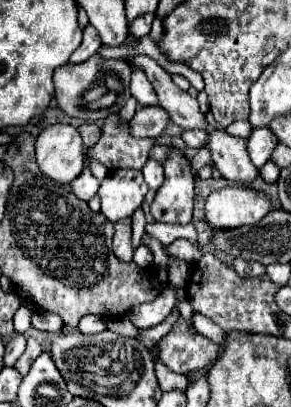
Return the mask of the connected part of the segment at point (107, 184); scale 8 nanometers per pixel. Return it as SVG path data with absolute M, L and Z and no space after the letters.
M116 169L110 171L102 181L98 195L102 199L102 213L106 219L116 223L122 217L132 217L142 205L148 185L144 183L142 171Z

